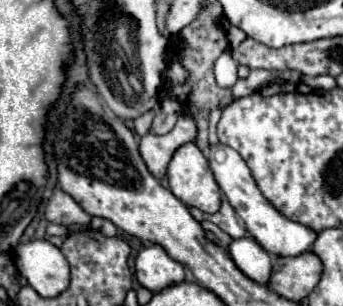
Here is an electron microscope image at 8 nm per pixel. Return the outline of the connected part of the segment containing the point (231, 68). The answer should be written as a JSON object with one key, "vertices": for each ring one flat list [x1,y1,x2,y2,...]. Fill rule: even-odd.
{"vertices":[[225,50,225,52,215,60,213,72,215,72,217,84,223,86,223,88,231,88,231,86,237,82,237,62,233,60,231,50]]}

